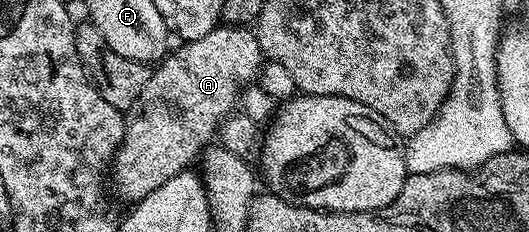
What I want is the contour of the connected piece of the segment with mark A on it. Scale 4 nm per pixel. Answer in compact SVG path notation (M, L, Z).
M218 27L214 31L210 31L210 35L202 35L202 39L185 41L177 44L177 46L177 49L175 46L175 48L149 72L148 78L146 79L146 87L142 87L142 95L138 95L138 99L126 111L124 119L124 141L120 144L120 150L116 152L116 156L110 166L110 177L116 180L117 191L128 200L128 203L141 201L146 195L150 195L150 191L154 191L154 187L162 187L162 183L166 183L166 179L174 179L174 175L185 172L185 170L191 166L188 164L190 164L192 160L195 162L197 158L201 156L204 152L204 148L217 136L220 124L224 122L224 118L229 116L229 114L237 108L238 98L244 86L257 80L262 64L260 44L258 43L255 32L248 27Z

